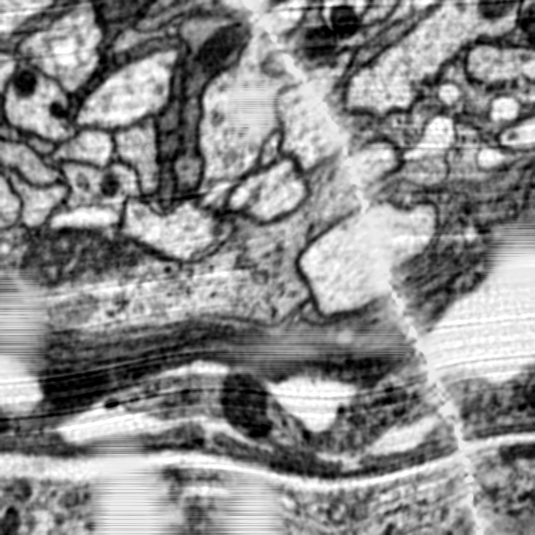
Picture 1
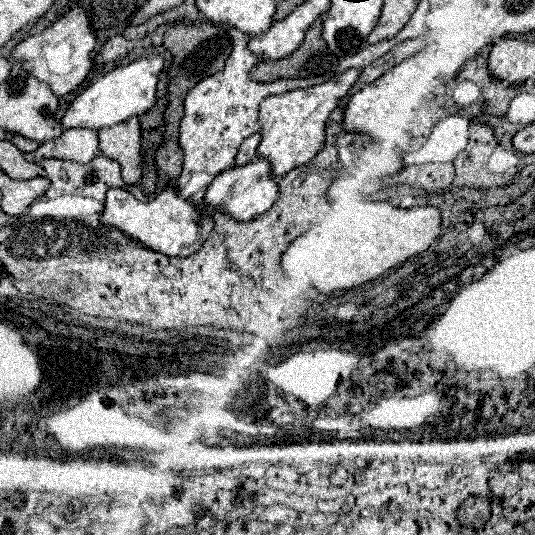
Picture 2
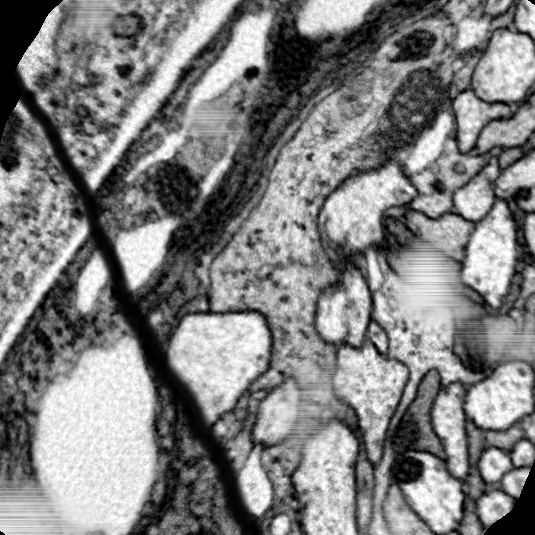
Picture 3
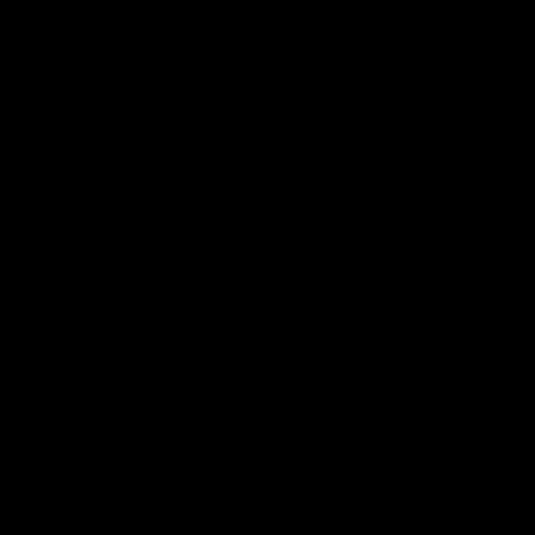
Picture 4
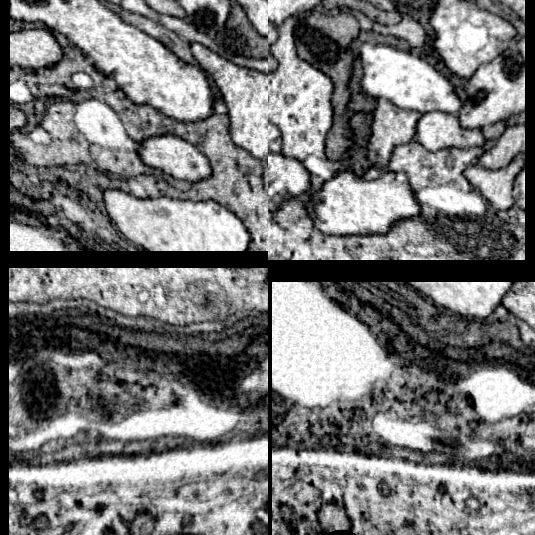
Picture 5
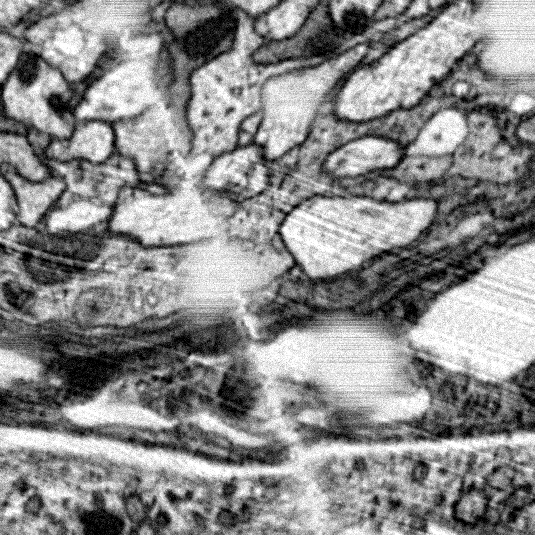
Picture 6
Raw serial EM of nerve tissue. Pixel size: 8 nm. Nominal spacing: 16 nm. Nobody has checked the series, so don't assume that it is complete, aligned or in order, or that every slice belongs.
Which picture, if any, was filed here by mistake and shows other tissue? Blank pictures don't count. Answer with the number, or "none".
none

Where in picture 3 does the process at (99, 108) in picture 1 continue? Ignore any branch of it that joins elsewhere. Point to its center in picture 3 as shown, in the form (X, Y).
(487, 268)

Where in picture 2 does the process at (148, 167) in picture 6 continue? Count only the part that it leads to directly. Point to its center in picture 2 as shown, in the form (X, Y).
(120, 142)

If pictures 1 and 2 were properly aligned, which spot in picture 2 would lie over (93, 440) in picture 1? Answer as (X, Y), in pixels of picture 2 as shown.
(89, 443)

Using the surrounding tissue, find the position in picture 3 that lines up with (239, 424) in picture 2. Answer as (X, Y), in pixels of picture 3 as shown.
(153, 160)

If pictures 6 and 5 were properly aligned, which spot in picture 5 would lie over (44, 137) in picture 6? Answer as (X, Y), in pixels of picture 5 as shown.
(487, 128)

